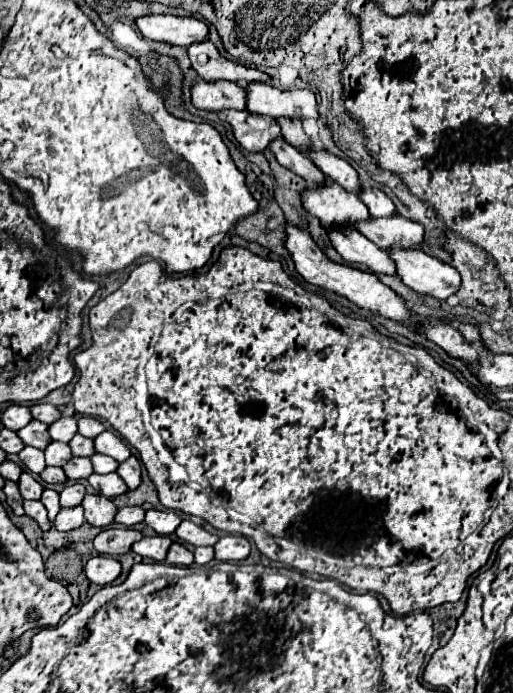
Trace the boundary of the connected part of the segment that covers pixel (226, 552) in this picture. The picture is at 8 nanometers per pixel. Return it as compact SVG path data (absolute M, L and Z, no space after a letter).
M224 535L214 545L214 559L218 561L242 561L250 555L250 543L242 535Z

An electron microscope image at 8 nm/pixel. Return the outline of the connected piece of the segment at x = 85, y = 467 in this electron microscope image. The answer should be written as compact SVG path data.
M72 457L62 469L64 469L66 477L68 477L68 479L74 479L74 481L86 479L90 473L94 473L92 463L90 463L88 457Z

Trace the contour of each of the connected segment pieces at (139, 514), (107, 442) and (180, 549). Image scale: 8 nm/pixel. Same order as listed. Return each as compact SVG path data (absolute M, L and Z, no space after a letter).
M122 507L116 511L116 517L114 517L114 523L124 525L124 527L130 527L130 525L136 525L142 521L144 521L144 509L142 507Z
M104 431L98 437L94 437L94 447L98 453L114 457L118 463L130 457L130 449L126 447L126 443L112 431Z
M174 541L168 549L168 557L166 557L166 563L170 565L192 565L194 563L194 555L188 547L184 547L182 543Z

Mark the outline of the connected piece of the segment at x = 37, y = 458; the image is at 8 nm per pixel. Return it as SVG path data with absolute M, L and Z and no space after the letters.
M26 447L26 449L20 451L18 457L20 457L24 469L26 469L28 473L32 473L32 475L38 475L38 473L46 467L46 463L44 463L44 453L42 453L40 449Z

